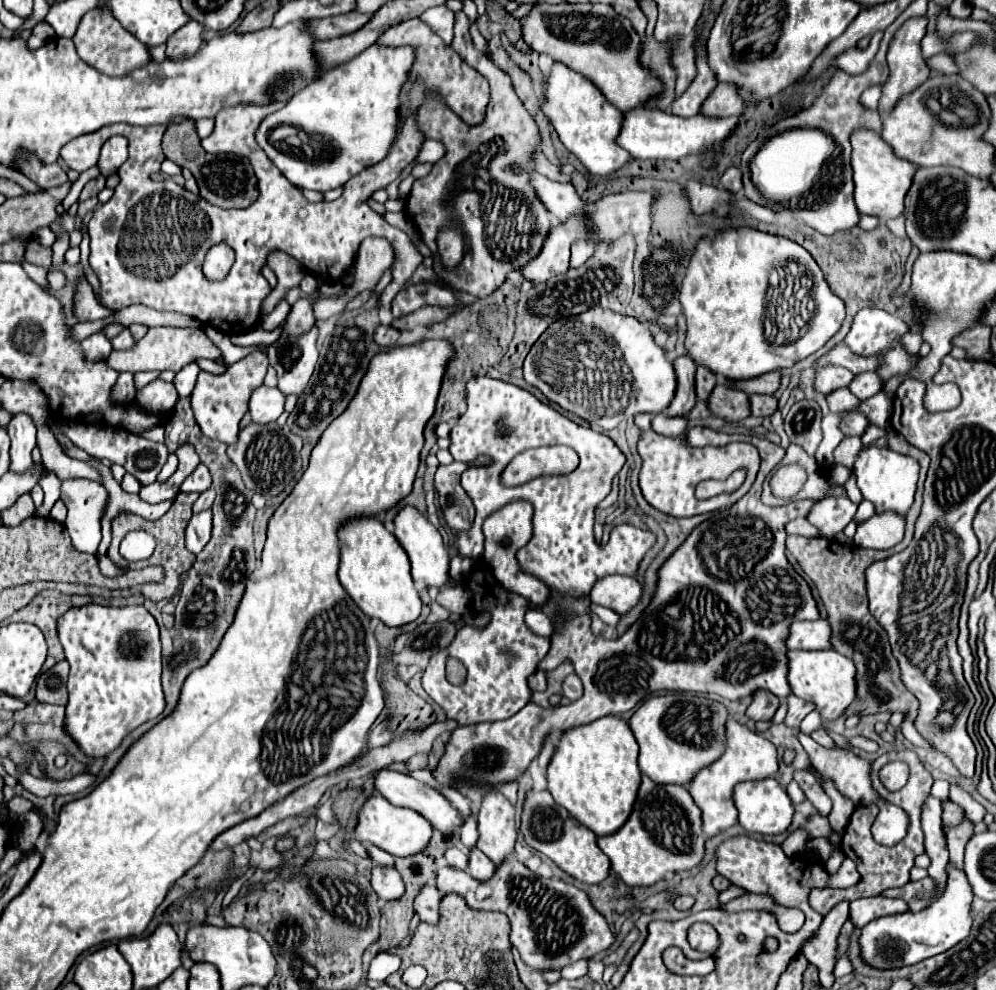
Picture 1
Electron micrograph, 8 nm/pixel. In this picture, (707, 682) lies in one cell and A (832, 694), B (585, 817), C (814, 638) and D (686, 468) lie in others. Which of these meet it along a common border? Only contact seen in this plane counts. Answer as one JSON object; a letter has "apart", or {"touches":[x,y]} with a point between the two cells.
{"A":{"touches":[787,672]},"B":{"touches":[590,722]},"C":{"touches":[790,627]},"D":{"touches":[723,446]}}

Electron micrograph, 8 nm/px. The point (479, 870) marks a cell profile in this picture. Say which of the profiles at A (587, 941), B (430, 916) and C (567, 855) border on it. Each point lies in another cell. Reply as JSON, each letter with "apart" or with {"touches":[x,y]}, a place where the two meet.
{"A":{"touches":[478,879]},"B":"apart","C":"apart"}

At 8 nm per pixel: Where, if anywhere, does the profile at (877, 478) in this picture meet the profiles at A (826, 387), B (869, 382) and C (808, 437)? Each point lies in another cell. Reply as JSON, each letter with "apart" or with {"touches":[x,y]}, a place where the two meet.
{"A":"apart","B":"apart","C":"apart"}

